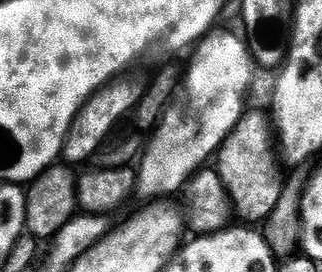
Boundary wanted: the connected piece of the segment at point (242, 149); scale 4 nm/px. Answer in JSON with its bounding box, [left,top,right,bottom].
[217,112,285,223]

